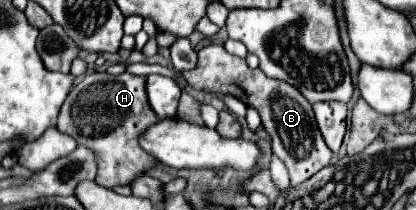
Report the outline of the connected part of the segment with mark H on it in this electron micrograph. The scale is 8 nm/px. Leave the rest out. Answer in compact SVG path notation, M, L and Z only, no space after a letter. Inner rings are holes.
M94 70L74 84L66 102L62 104L56 128L60 132L76 138L78 144L86 144L90 150L94 150L94 154L98 156L96 182L100 186L114 188L114 186L122 186L122 184L132 184L134 176L148 172L148 170L158 166L158 160L148 156L148 152L142 152L142 146L138 144L138 136L142 136L142 132L146 132L146 128L150 128L150 124L154 124L154 120L164 120L148 104L146 79L146 76L134 76L134 74L128 74L128 72L124 72L120 76L110 76L108 72Z

